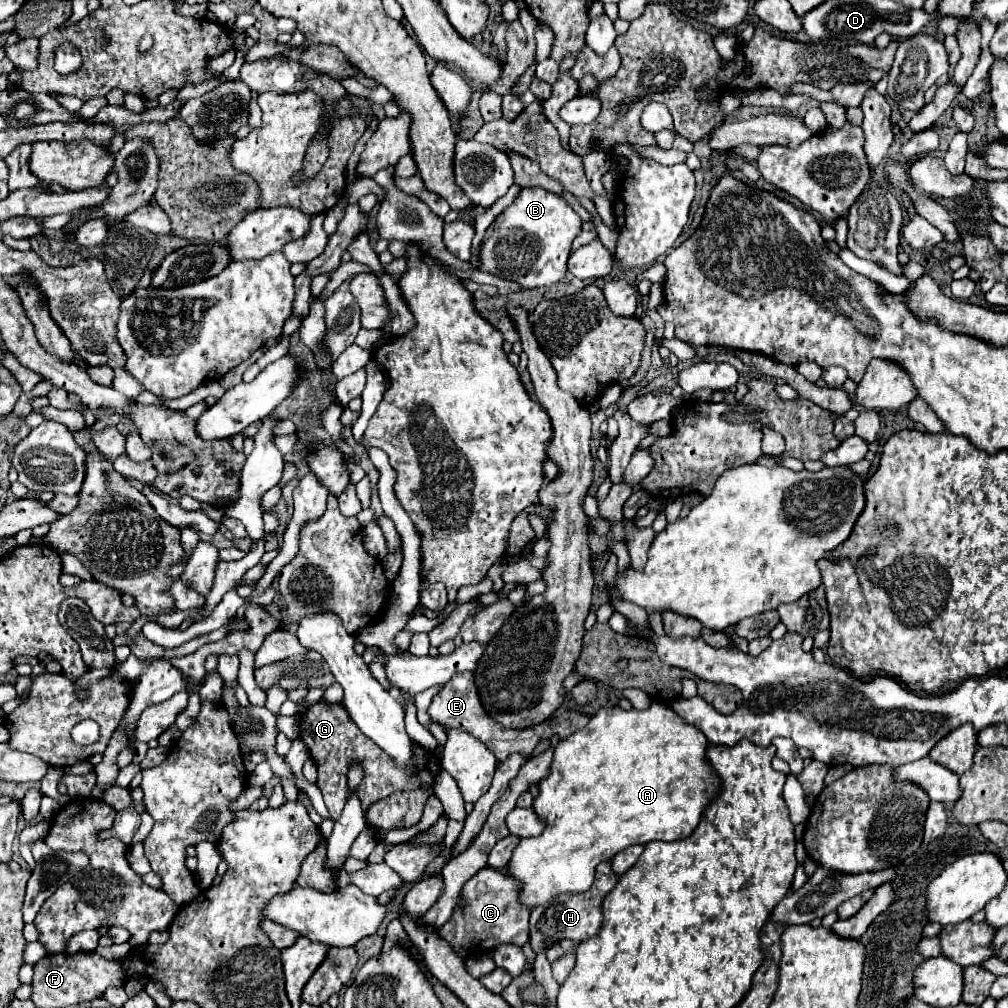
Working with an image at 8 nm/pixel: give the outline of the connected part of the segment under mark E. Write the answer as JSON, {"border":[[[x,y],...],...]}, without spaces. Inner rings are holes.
{"border":[[[458,671],[456,675],[452,675],[452,679],[448,683],[444,683],[440,687],[440,691],[432,697],[432,703],[428,707],[428,715],[434,723],[442,725],[442,727],[454,727],[454,729],[460,729],[460,731],[466,731],[470,735],[474,735],[476,739],[482,739],[482,743],[496,755],[498,761],[506,759],[508,755],[512,755],[514,751],[522,751],[526,755],[532,753],[532,749],[538,745],[538,741],[542,737],[550,737],[550,735],[560,735],[560,737],[568,737],[572,735],[574,731],[582,729],[586,723],[588,723],[588,717],[582,715],[582,713],[576,713],[576,711],[562,711],[560,715],[554,717],[552,723],[540,723],[540,725],[534,725],[534,727],[526,727],[526,729],[504,729],[504,727],[498,727],[498,723],[494,723],[480,699],[478,699],[478,693],[476,693],[476,687],[474,687],[474,677],[470,671]]]}

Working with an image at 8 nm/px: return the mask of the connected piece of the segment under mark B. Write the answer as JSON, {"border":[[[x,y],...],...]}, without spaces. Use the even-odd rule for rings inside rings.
{"border":[[[522,189],[518,193],[518,197],[514,199],[514,203],[510,207],[506,207],[494,219],[494,223],[488,227],[486,235],[490,235],[490,237],[486,237],[482,241],[478,269],[492,273],[496,277],[508,279],[512,283],[518,283],[522,289],[550,287],[550,285],[562,281],[562,277],[566,275],[566,261],[570,255],[570,245],[572,245],[572,239],[580,231],[582,231],[582,219],[578,217],[578,213],[572,211],[572,207],[562,197],[558,197],[556,193],[550,193],[546,189]]]}

